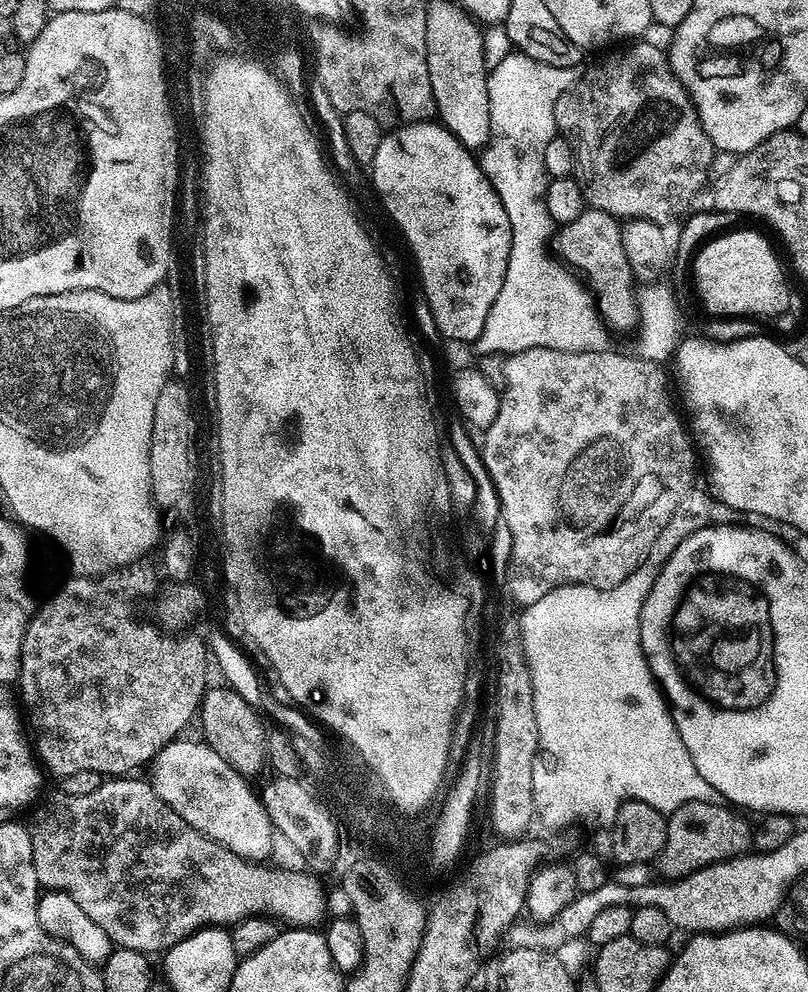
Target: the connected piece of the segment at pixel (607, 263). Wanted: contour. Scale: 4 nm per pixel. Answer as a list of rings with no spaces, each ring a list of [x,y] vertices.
[[[585,207],[584,212],[574,218],[574,222],[563,225],[554,236],[554,248],[559,259],[583,277],[587,287],[598,299],[598,307],[604,320],[613,329],[628,328],[631,324],[633,327],[638,320],[638,296],[632,290],[634,277],[630,262],[626,262],[621,227],[621,221],[617,217],[597,208]]]

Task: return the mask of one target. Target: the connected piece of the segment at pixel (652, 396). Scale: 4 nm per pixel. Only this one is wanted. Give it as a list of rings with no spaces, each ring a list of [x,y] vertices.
[[[531,348],[513,352],[505,359],[504,386],[500,393],[498,418],[494,418],[494,426],[483,429],[482,453],[486,470],[489,471],[497,498],[500,500],[502,524],[508,527],[508,536],[512,539],[510,553],[514,555],[515,563],[511,568],[511,587],[512,592],[515,592],[520,600],[536,600],[541,593],[550,594],[550,590],[567,584],[616,588],[622,582],[626,582],[626,578],[630,578],[630,574],[634,574],[634,570],[638,570],[638,566],[647,560],[648,551],[654,546],[658,534],[662,534],[666,522],[670,522],[674,510],[678,510],[678,502],[682,502],[682,498],[686,498],[688,491],[697,483],[697,449],[678,411],[677,401],[675,404],[671,394],[668,393],[669,373],[667,376],[660,368],[663,367],[655,360],[644,360],[638,354],[623,356],[617,350],[567,352],[549,348]]]

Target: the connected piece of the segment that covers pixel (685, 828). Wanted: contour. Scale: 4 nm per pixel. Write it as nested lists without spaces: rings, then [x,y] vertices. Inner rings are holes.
[[[686,802],[667,817],[666,842],[658,857],[660,872],[665,881],[681,880],[691,872],[702,870],[723,860],[743,856],[752,848],[753,825],[747,824],[739,811],[724,804]]]

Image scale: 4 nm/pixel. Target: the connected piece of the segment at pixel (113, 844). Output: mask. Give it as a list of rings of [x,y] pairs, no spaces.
[[[108,778],[98,786],[98,790],[93,790],[90,794],[81,796],[65,796],[56,794],[53,800],[48,800],[32,816],[32,824],[27,825],[30,834],[30,846],[32,847],[32,861],[36,877],[41,889],[53,892],[65,892],[82,906],[82,911],[90,918],[91,922],[100,926],[109,935],[113,945],[117,948],[129,948],[138,950],[145,954],[163,954],[168,949],[173,948],[178,942],[182,942],[188,936],[194,935],[200,928],[210,928],[213,926],[235,926],[249,918],[271,918],[285,925],[297,928],[312,928],[320,919],[325,919],[328,912],[328,898],[326,888],[320,885],[321,877],[311,871],[295,872],[292,868],[264,868],[263,863],[243,860],[238,854],[234,854],[229,848],[223,848],[218,842],[214,842],[206,834],[194,830],[190,822],[177,814],[176,811],[152,789],[151,783],[147,779],[132,780],[136,778]]]

